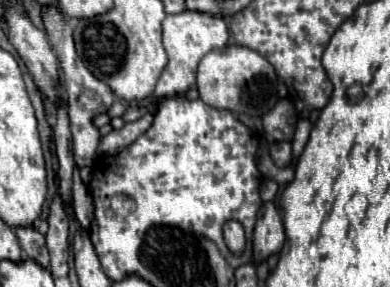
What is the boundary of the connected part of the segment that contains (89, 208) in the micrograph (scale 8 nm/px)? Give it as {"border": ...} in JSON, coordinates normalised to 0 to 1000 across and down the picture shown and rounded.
{"border":[[[192,575],[192,596],[187,596],[187,728],[192,728],[192,749],[208,777],[208,791],[228,798],[228,777],[233,777],[233,756],[238,756],[238,693],[233,693],[223,652],[213,645],[208,617],[203,617],[197,575]]]}

